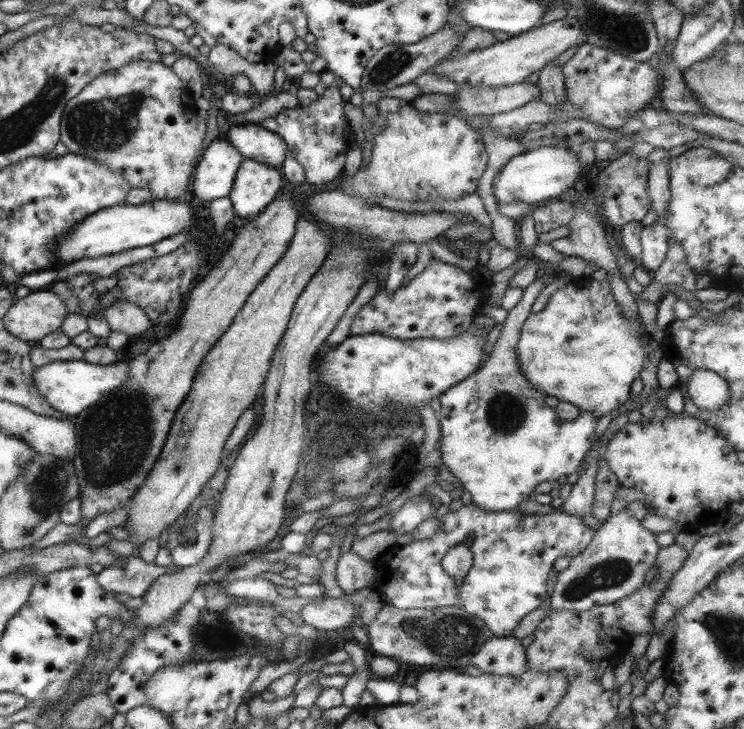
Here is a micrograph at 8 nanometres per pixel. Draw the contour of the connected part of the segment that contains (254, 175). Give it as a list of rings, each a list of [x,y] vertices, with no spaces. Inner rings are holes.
[[[243,160],[229,192],[235,216],[247,216],[251,220],[253,216],[261,214],[279,196],[277,192],[281,188],[283,182],[277,168],[255,160]]]

